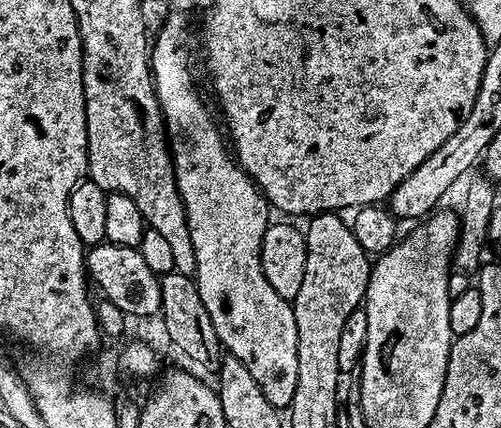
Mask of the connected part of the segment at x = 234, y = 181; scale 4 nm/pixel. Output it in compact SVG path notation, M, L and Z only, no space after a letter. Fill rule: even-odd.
M170 17L161 26L160 33L157 36L155 33L154 43L150 48L150 63L152 83L156 85L156 97L160 103L160 112L164 115L164 127L170 137L172 166L176 170L178 190L184 199L190 238L194 242L194 279L198 294L202 294L202 302L206 302L206 314L210 314L210 322L214 322L214 330L223 351L238 358L238 362L242 362L242 366L250 370L254 382L276 409L287 409L298 386L298 330L291 303L274 294L270 282L266 282L266 274L262 274L260 251L262 238L270 223L270 205L260 193L259 186L236 163L229 141L218 127L217 117L214 112L212 117L211 110L204 105L204 100L196 89L196 80L188 69L188 24L182 17Z

